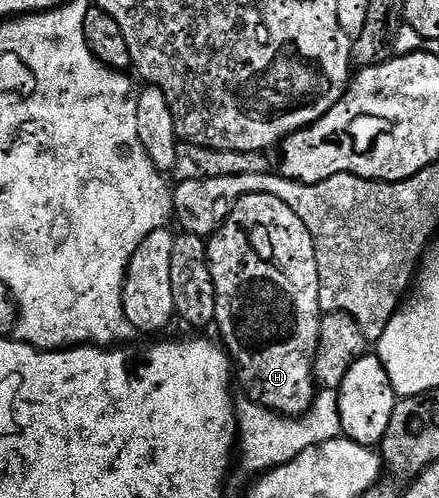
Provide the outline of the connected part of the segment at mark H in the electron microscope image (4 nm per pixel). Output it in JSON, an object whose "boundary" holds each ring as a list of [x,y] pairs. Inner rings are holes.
{"boundary":[[[243,195],[233,206],[233,212],[214,235],[208,236],[209,268],[215,281],[215,328],[221,336],[230,360],[239,372],[239,379],[245,382],[249,390],[248,398],[268,411],[275,411],[286,417],[301,417],[312,407],[313,400],[319,394],[319,384],[313,373],[315,357],[319,349],[319,333],[323,312],[319,305],[319,275],[318,259],[315,253],[314,241],[307,225],[299,221],[299,213],[291,209],[279,197],[274,195]],[[257,219],[263,223],[263,245],[267,245],[267,229],[271,227],[289,227],[289,231],[273,231],[273,245],[287,243],[291,253],[285,249],[278,260],[268,255],[266,248],[256,243],[251,237],[251,227],[257,225]]]}

